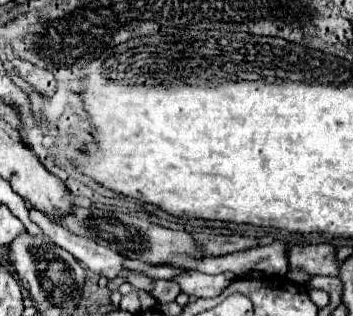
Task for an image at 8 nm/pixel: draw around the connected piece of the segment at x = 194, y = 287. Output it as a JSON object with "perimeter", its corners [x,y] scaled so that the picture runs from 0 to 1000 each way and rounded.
{"perimeter":[[[518,854],[507,873],[496,873],[490,886],[507,899],[513,924],[524,924],[541,943],[598,943],[609,930],[626,930],[626,918],[637,905],[649,905],[649,892],[666,880],[660,861],[632,861],[615,873],[586,873],[552,854]]]}

